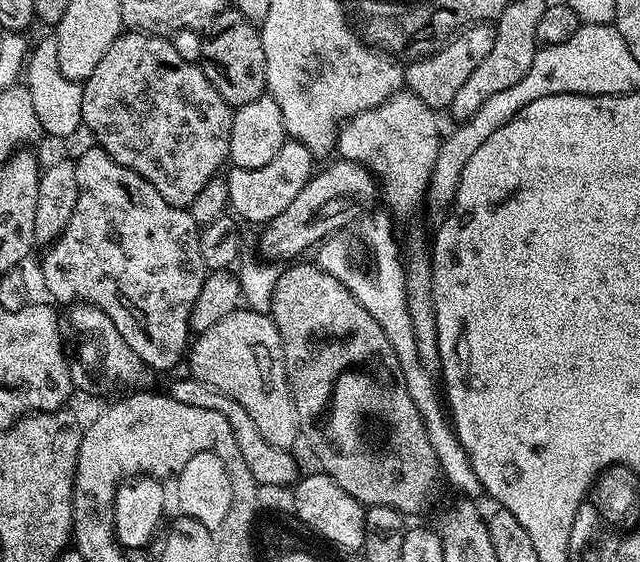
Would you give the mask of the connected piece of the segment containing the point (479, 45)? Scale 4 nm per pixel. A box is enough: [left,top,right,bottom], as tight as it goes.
[404,22,495,112]

